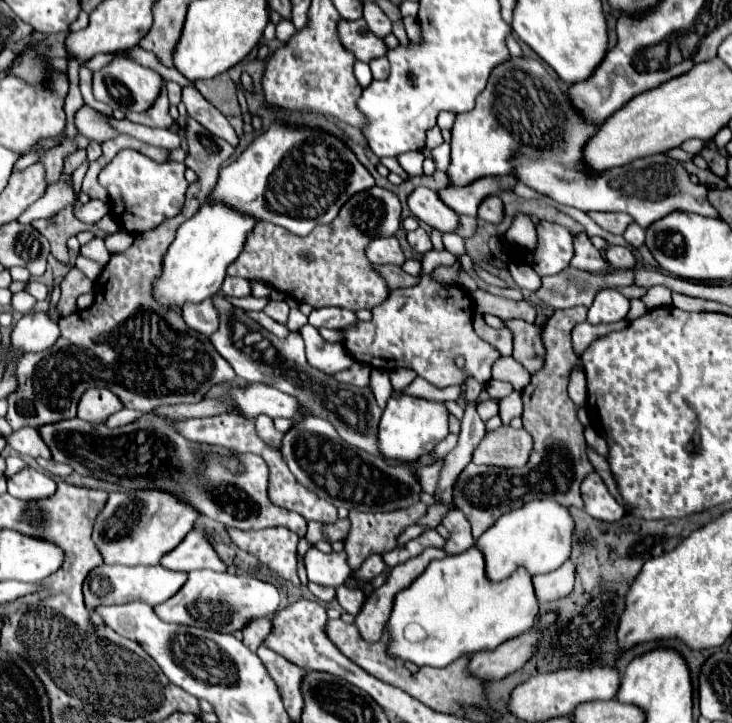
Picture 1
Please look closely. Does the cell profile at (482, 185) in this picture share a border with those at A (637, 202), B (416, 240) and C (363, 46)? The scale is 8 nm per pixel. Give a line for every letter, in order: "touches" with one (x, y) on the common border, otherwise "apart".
A: touches (481, 177)
B: apart
C: apart

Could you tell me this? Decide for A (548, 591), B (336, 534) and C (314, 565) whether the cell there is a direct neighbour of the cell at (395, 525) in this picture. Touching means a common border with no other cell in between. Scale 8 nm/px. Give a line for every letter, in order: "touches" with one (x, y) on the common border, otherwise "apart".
A: apart
B: touches (348, 530)
C: touches (347, 559)

